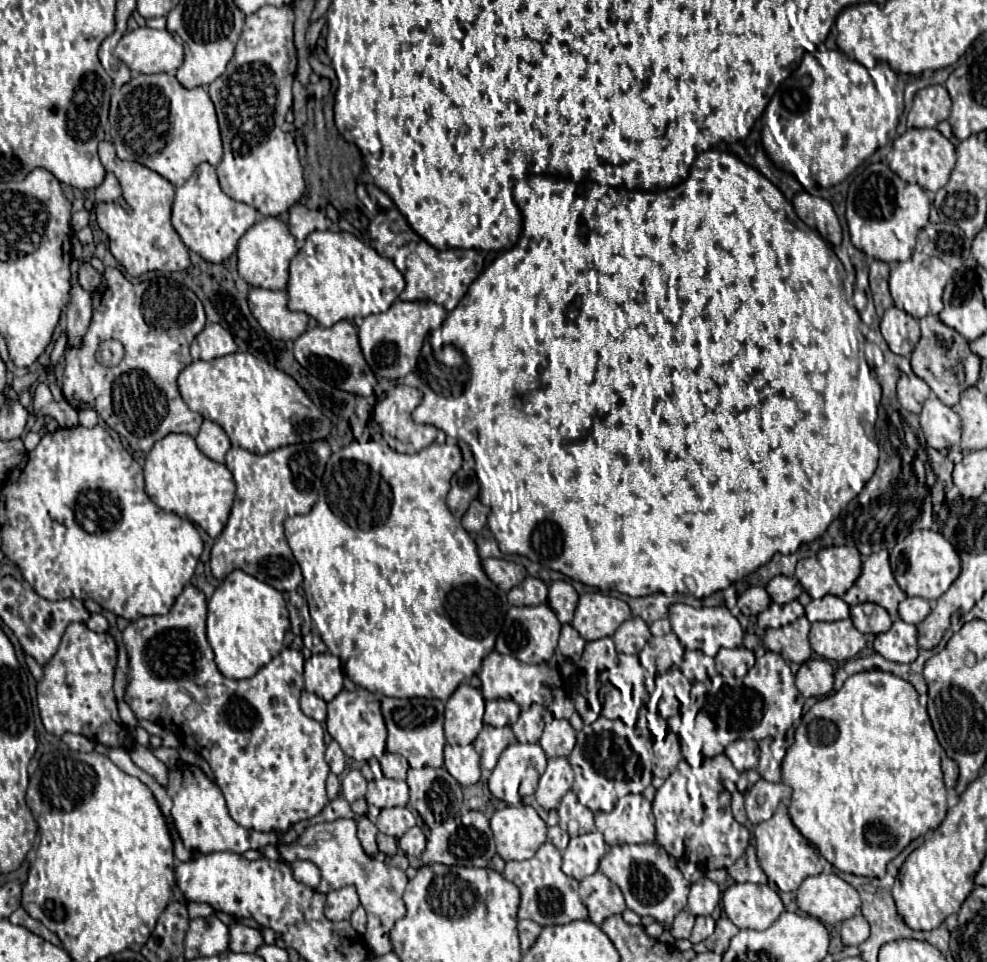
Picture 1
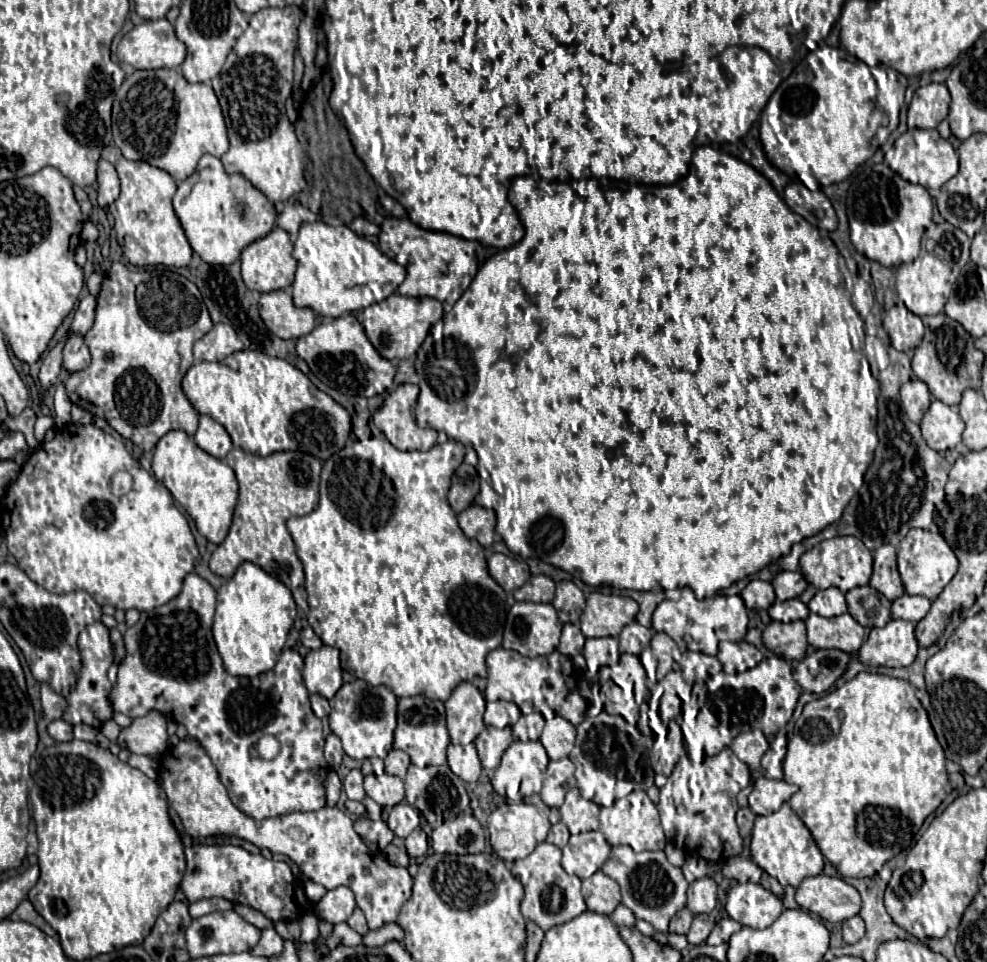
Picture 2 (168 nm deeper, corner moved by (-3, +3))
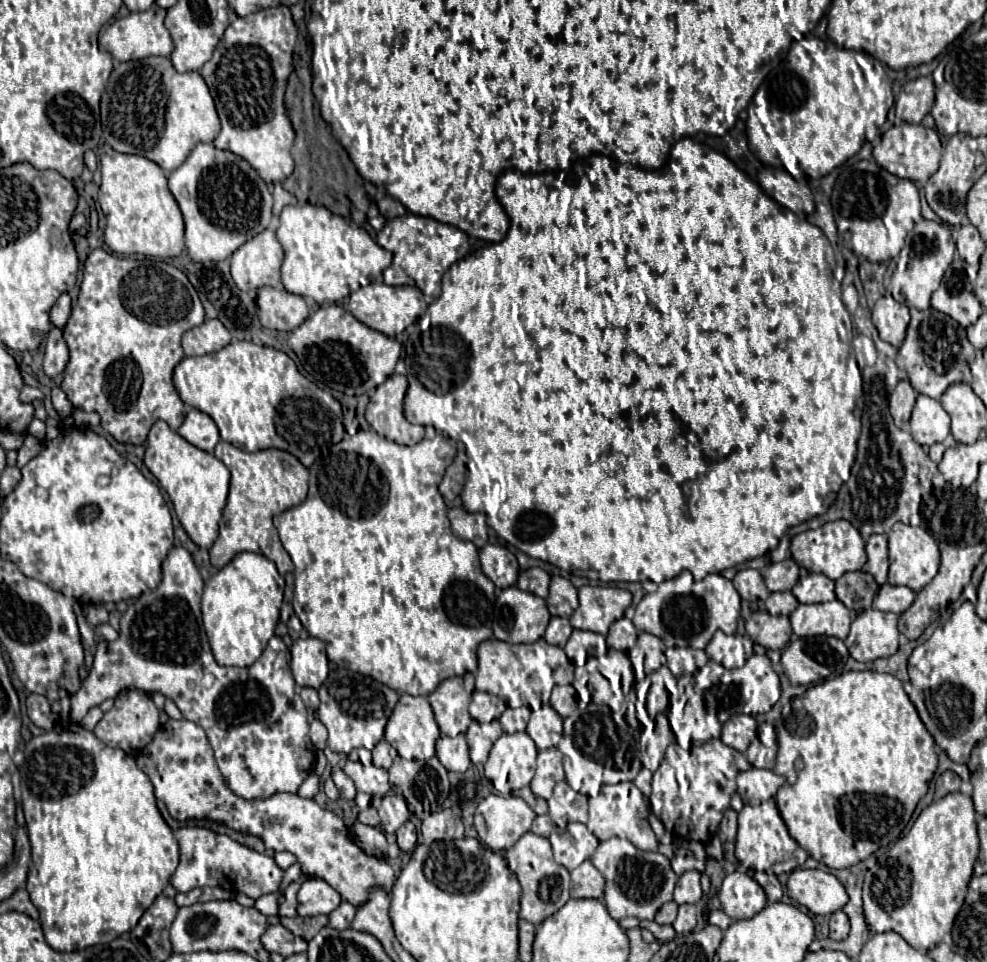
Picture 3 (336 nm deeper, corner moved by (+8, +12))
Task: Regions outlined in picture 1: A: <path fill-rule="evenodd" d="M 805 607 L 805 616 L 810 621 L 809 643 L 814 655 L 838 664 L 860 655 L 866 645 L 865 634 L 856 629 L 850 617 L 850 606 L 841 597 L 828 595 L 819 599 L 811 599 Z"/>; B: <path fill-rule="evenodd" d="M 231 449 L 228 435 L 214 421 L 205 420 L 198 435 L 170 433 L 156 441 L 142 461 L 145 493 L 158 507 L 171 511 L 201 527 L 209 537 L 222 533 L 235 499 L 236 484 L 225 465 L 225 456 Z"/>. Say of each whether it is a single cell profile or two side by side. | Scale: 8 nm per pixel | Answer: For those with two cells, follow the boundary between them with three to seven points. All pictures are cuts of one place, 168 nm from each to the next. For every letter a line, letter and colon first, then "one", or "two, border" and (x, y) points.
A: two, border (848, 618), (829, 621), (810, 623)
B: two, border (195, 437), (195, 444), (208, 457), (224, 464)

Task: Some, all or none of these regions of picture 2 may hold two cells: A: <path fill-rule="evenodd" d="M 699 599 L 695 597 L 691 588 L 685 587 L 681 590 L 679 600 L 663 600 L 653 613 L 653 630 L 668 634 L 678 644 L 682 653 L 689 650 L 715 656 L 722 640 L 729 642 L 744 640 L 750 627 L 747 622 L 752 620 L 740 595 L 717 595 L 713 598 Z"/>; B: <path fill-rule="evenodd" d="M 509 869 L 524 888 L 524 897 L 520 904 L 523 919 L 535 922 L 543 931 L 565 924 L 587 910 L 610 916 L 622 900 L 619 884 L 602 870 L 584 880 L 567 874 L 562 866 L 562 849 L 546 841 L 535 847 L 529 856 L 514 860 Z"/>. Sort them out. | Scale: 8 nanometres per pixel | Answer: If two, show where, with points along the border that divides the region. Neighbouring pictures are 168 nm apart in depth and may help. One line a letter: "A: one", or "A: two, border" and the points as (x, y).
A: one
B: two, border (582, 880), (581, 895), (587, 909)

